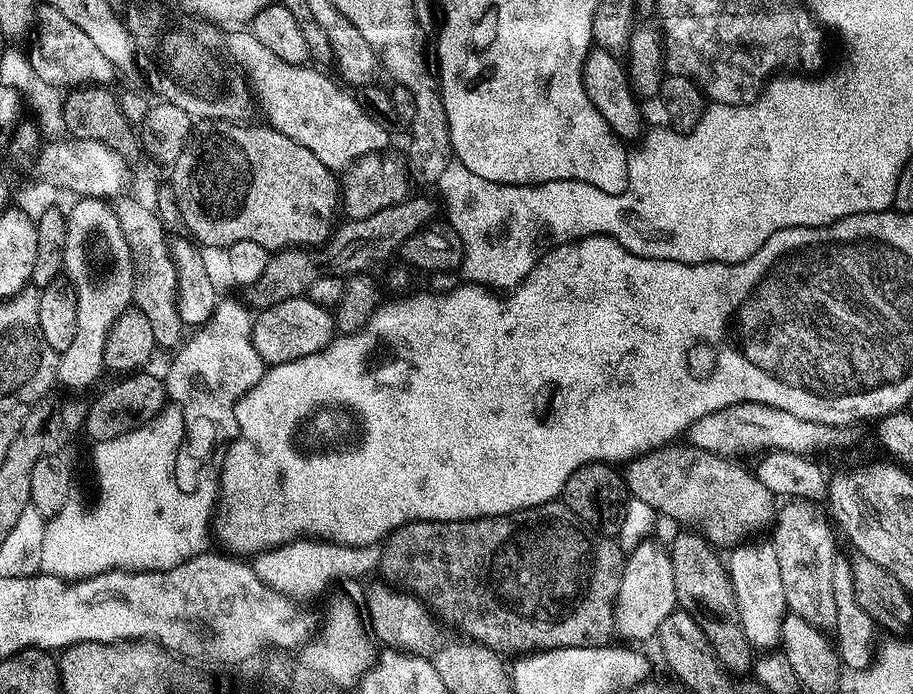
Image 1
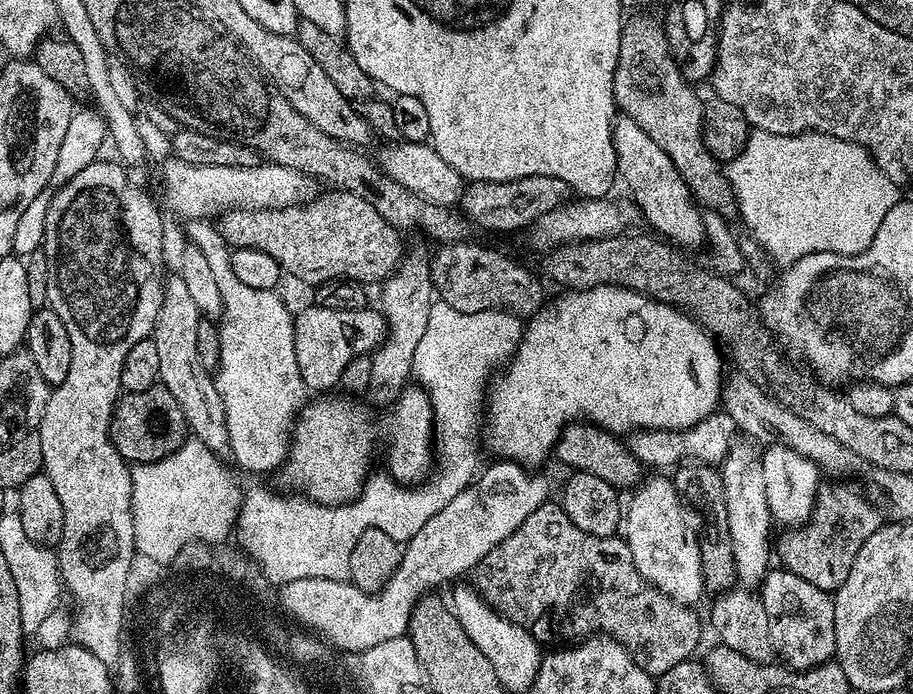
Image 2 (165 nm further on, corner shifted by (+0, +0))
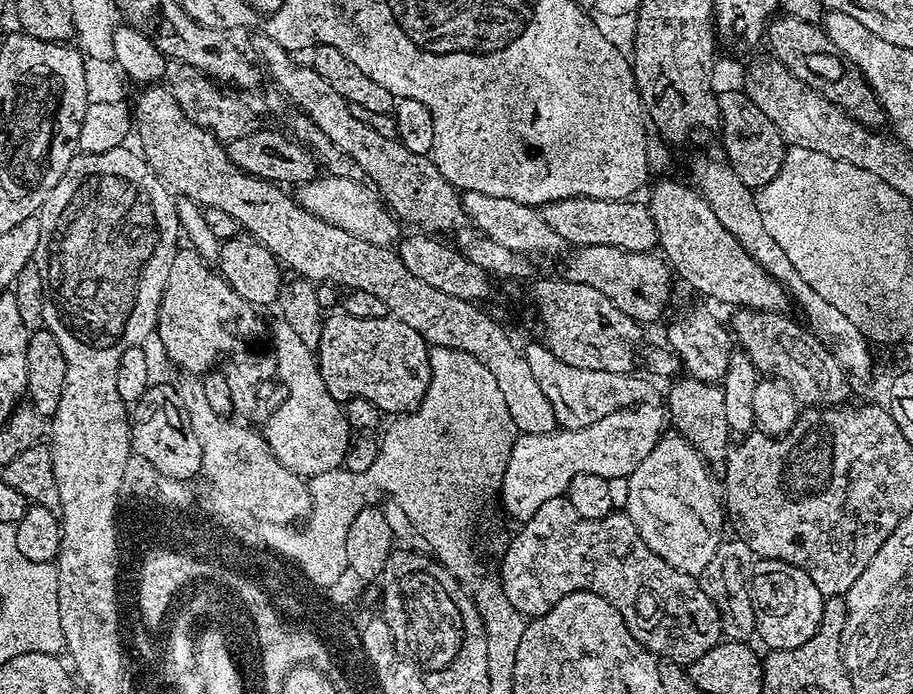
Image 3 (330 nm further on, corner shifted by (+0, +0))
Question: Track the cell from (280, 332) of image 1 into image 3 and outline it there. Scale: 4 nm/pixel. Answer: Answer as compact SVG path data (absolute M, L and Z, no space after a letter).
M344 311L323 317L321 341L315 350L316 361L330 390L330 398L345 402L354 398L369 399L384 414L415 412L431 382L430 346L397 316L354 318Z

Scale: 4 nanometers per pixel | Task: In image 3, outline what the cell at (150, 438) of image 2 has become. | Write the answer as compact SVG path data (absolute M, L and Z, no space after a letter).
M172 384L149 386L131 409L130 427L133 453L146 458L156 470L161 469L172 476L197 476L202 467L202 448L190 426L186 407L182 406L182 399Z

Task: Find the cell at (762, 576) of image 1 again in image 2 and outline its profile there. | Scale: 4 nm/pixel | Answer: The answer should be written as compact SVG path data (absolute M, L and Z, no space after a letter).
M733 443L722 463L726 518L734 550L736 578L741 585L756 586L770 571L768 563L774 560L774 548L768 544L768 535L774 529L770 506L767 505L765 475L761 449L752 444Z

